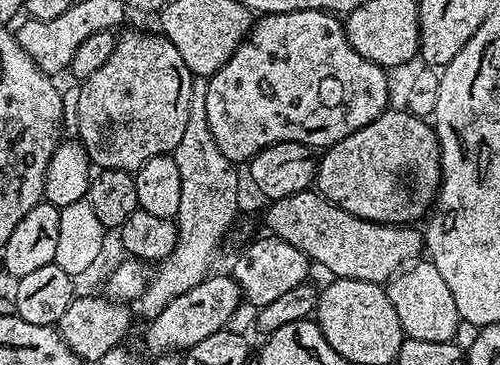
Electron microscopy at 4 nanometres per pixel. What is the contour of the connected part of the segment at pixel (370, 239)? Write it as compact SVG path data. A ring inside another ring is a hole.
M313 188L295 192L295 196L272 199L266 206L269 206L265 210L265 226L269 229L266 231L274 238L281 238L287 244L295 244L299 252L309 257L310 263L317 265L318 262L323 269L330 270L333 278L385 284L402 268L420 259L425 250L425 235L416 225L388 226L386 222L372 222L363 220L359 216L351 216L351 212L331 204Z

